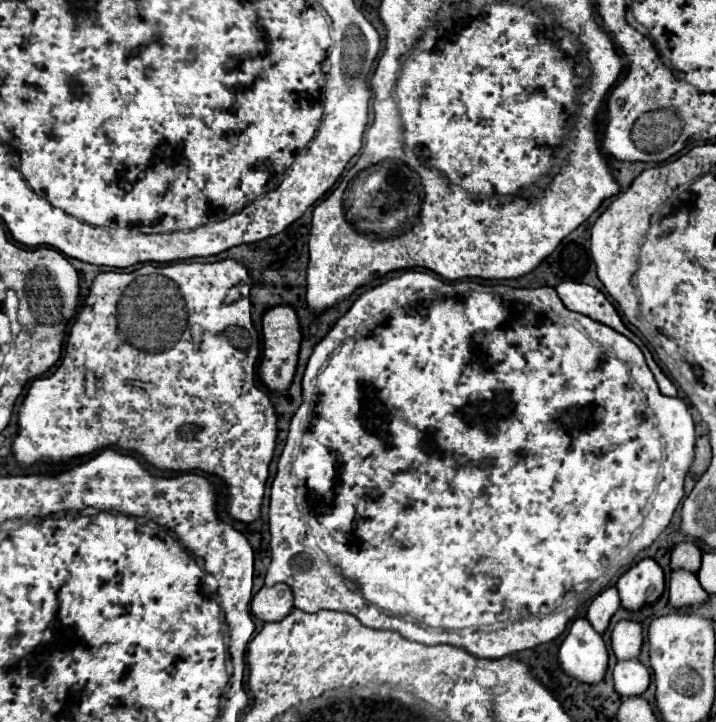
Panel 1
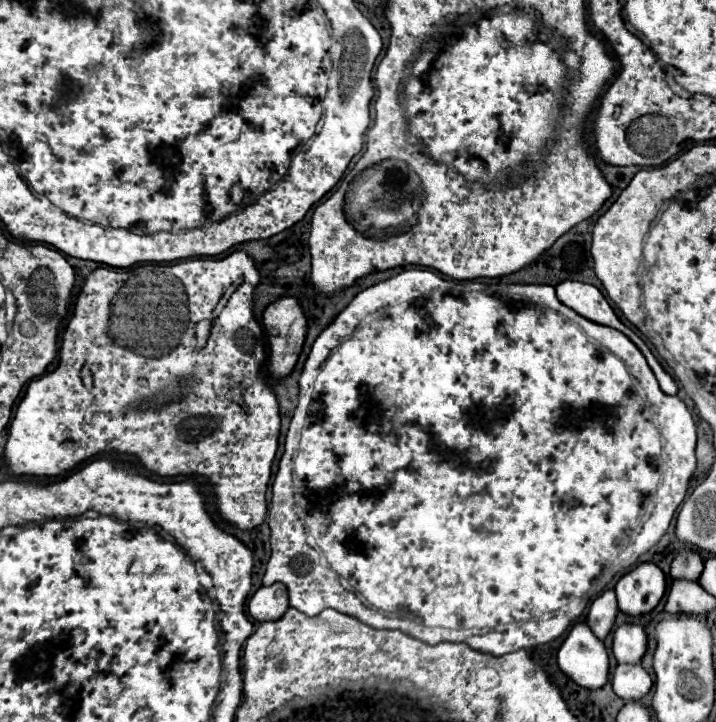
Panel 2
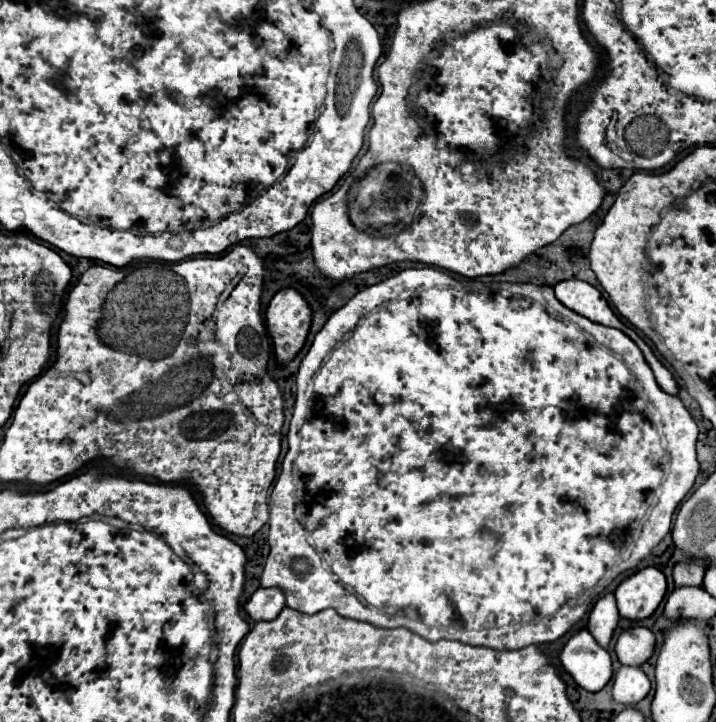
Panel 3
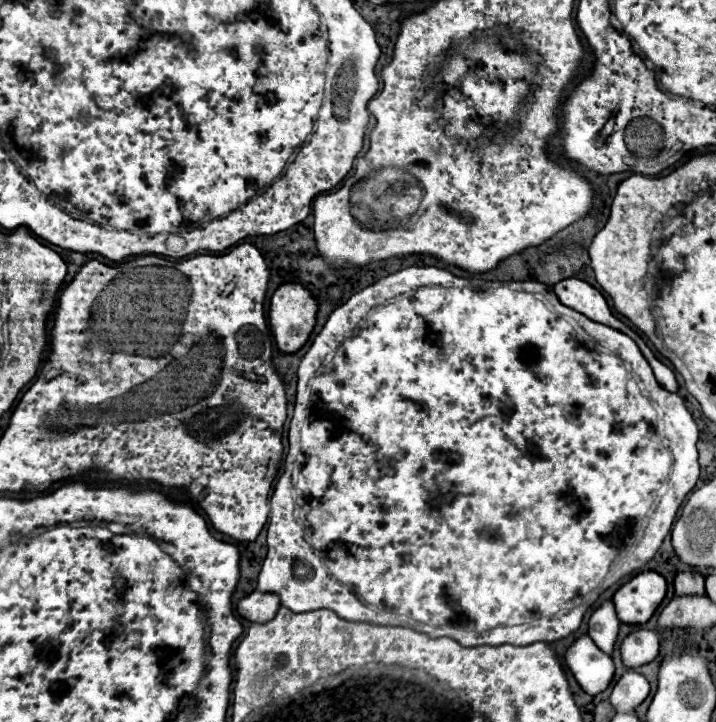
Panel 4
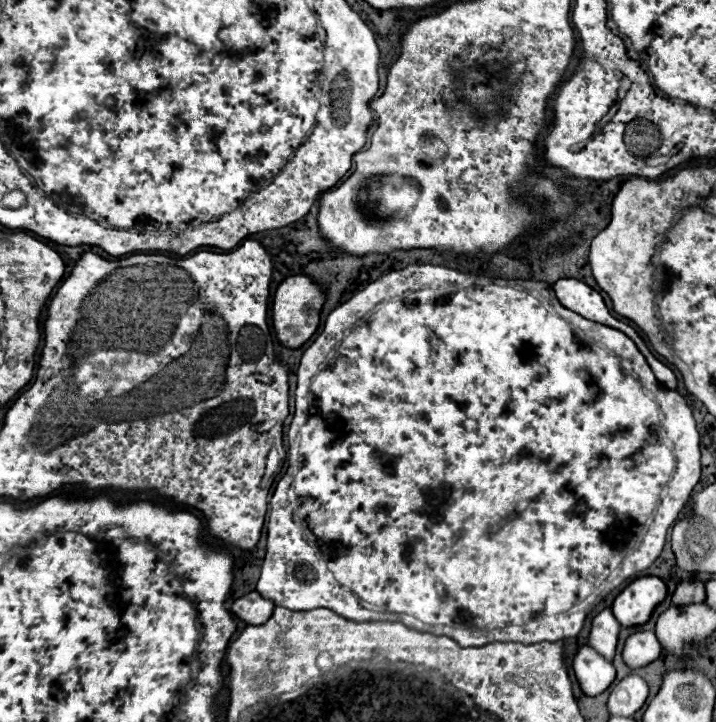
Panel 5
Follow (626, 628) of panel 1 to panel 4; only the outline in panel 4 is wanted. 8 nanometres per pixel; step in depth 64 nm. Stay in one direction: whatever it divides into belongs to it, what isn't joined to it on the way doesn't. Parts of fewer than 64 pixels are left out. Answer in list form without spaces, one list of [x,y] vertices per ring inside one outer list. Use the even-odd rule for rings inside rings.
[[[636,630],[630,632],[620,644],[620,656],[624,666],[642,666],[652,662],[658,656],[660,638],[654,630]]]

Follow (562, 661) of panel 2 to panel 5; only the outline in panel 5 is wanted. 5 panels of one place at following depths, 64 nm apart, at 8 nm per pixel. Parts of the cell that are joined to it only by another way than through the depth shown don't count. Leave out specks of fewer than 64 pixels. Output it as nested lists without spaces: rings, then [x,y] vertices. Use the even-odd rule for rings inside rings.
[[[588,644],[576,650],[572,658],[572,668],[586,696],[602,694],[614,682],[616,676],[612,662],[596,654],[596,650],[590,650]]]

